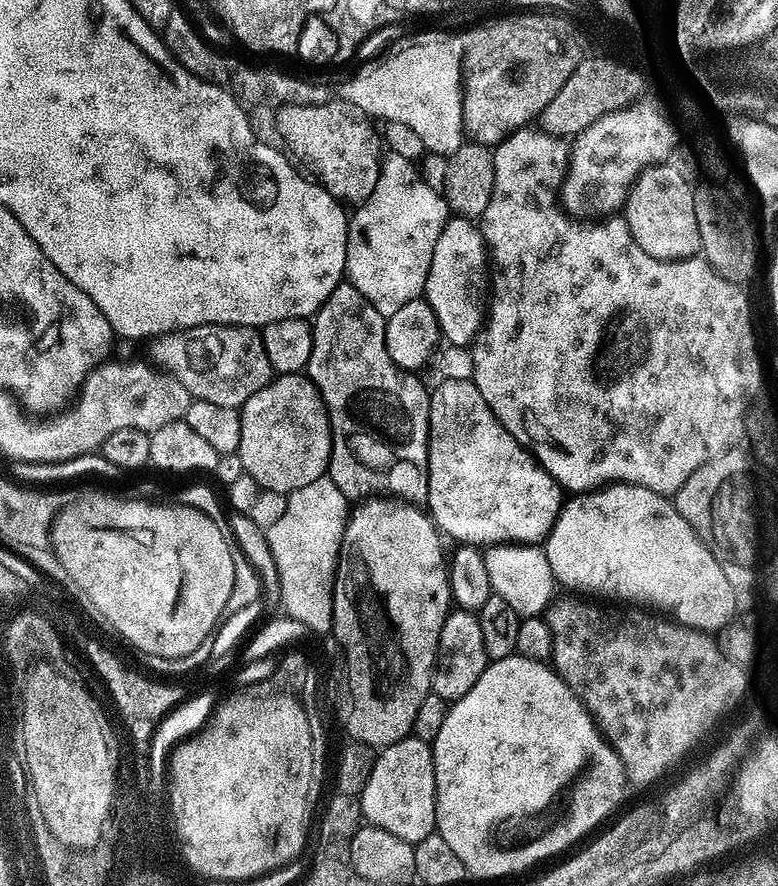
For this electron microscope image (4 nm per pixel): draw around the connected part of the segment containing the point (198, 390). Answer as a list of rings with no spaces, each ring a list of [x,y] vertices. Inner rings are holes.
[[[203,324],[197,328],[188,328],[185,332],[167,332],[165,336],[155,337],[151,344],[151,359],[163,371],[169,372],[174,379],[182,382],[182,386],[186,386],[186,390],[195,399],[214,402],[217,406],[241,409],[250,394],[258,394],[258,390],[262,390],[262,386],[266,386],[274,378],[270,358],[266,358],[266,346],[262,342],[260,332],[254,328],[233,324]]]

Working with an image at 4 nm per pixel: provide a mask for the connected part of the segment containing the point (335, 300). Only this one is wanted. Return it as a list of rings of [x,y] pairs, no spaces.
[[[347,282],[337,283],[335,287],[332,289],[332,293],[330,294],[330,298],[326,298],[326,302],[323,304],[319,310],[316,311],[314,319],[311,321],[312,325],[312,349],[310,350],[310,358],[308,359],[308,366],[306,369],[306,375],[309,380],[314,382],[314,386],[319,390],[320,397],[322,398],[322,402],[326,406],[326,410],[328,411],[328,421],[330,422],[330,430],[332,431],[332,453],[330,454],[330,458],[328,459],[328,470],[326,475],[330,477],[330,479],[334,482],[334,486],[338,486],[338,490],[342,490],[342,494],[347,498],[350,502],[360,502],[365,498],[375,497],[377,494],[375,492],[380,492],[385,488],[385,493],[391,494],[393,497],[399,498],[413,506],[424,506],[428,503],[428,398],[430,395],[429,389],[426,387],[424,389],[424,384],[419,380],[417,373],[415,371],[409,370],[407,368],[400,368],[394,362],[394,358],[390,358],[390,350],[386,346],[386,317],[382,314],[378,314],[378,310],[374,310],[374,306],[370,306],[370,302],[366,302],[366,298],[362,298],[362,294],[358,294],[358,290],[355,288],[353,284],[349,284]]]

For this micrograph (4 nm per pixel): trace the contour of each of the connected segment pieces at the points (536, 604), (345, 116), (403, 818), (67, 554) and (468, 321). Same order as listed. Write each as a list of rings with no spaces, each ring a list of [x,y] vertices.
[[[493,544],[483,549],[484,565],[486,566],[486,578],[495,596],[502,598],[521,618],[540,616],[554,598],[552,591],[557,591],[558,585],[554,574],[550,570],[550,562],[546,558],[543,547],[534,544]]]
[[[335,102],[331,108],[288,108],[278,120],[278,130],[283,130],[286,146],[294,149],[300,157],[300,163],[318,178],[323,179],[323,187],[335,200],[345,206],[358,206],[370,194],[374,194],[374,185],[378,182],[380,161],[382,159],[382,140],[372,133],[373,121],[365,116],[353,104]]]
[[[407,736],[388,748],[379,749],[370,782],[360,791],[358,808],[369,825],[381,828],[394,838],[415,846],[436,832],[436,775],[432,746],[427,740]]]
[[[88,496],[85,500],[70,505],[69,508],[68,505],[61,507],[60,511],[56,513],[56,518],[50,529],[51,551],[56,551],[57,558],[64,560],[64,572],[76,583],[75,587],[79,591],[92,595],[95,604],[100,604],[101,610],[108,612],[108,617],[116,620],[117,627],[122,629],[125,635],[132,636],[142,646],[147,647],[145,654],[148,658],[155,656],[166,658],[170,654],[192,656],[194,650],[199,649],[201,641],[207,641],[216,632],[224,616],[224,607],[228,602],[234,581],[233,547],[230,545],[230,540],[222,536],[215,522],[197,509],[185,507],[177,502],[154,504],[158,502],[149,502],[147,499],[141,498],[131,499],[123,500],[120,496]]]
[[[452,216],[445,222],[434,246],[434,258],[430,258],[430,274],[424,283],[423,299],[427,300],[434,318],[438,318],[440,335],[448,344],[467,349],[475,341],[486,319],[486,293],[490,288],[490,261],[484,247],[484,236],[479,227],[465,216]]]

